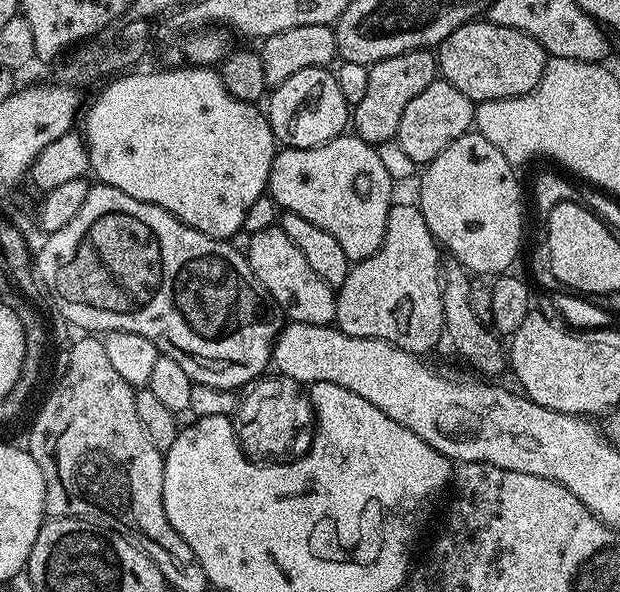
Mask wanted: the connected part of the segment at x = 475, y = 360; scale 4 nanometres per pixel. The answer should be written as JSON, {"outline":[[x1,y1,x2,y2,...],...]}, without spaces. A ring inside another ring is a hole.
{"outline":[[452,259,446,260,441,267,441,298,443,299,443,319,445,320,444,336,449,337,453,349,473,369,478,369,478,374,489,379,497,379,501,372,507,369,507,349,501,345,498,334,490,326,479,323,471,311,469,298,469,283,471,277,464,265]]}

